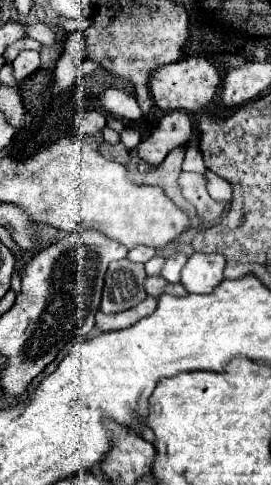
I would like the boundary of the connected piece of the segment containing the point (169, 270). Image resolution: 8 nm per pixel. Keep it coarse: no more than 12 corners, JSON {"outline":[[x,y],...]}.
{"outline":[[173,253],[161,269],[161,277],[177,283],[187,255]]}

